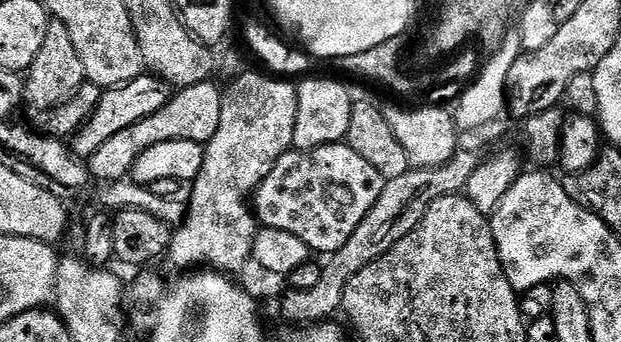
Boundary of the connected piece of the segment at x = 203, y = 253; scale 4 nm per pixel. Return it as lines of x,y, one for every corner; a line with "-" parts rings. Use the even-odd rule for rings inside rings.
242,71
224,89
223,109
219,130
205,147
203,169
192,181
191,198
188,197
185,220
170,235
167,260
185,272
207,262
218,271
234,274
241,271
252,259
254,240
259,231
259,221
250,200
274,169
275,162
283,153
290,151
294,140
295,119
298,117
298,94
296,85
289,80
266,73

